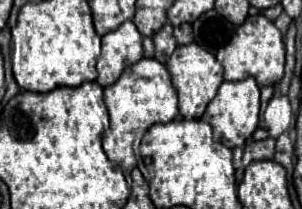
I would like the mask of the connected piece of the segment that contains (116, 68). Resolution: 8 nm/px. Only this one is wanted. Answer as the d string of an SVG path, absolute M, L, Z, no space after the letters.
M124 21L118 29L102 37L102 53L98 57L98 79L102 87L112 85L124 67L140 61L144 57L142 35L132 21Z

